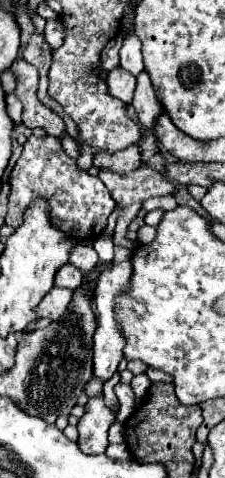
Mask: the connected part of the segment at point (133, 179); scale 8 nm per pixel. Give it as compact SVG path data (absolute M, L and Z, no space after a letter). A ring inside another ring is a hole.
M141 164L137 170L133 170L129 174L121 174L115 170L101 170L99 178L111 192L117 206L121 206L113 242L117 246L125 246L125 248L133 250L137 246L137 242L125 240L125 232L127 232L129 222L141 210L141 202L147 198L153 198L153 196L175 194L175 184L171 184L161 172L153 170L149 164Z

